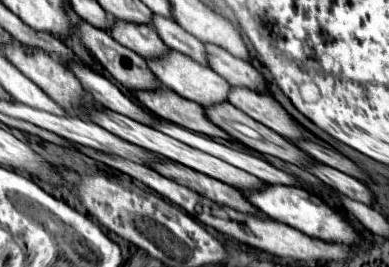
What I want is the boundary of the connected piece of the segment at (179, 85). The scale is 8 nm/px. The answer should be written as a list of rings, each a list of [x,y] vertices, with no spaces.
[[[169,51],[161,59],[149,59],[147,65],[167,89],[189,101],[203,107],[227,101],[227,89],[231,89],[231,85],[213,69],[195,63],[179,51]]]

